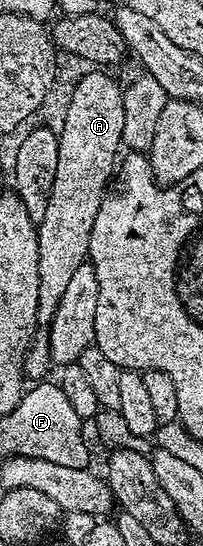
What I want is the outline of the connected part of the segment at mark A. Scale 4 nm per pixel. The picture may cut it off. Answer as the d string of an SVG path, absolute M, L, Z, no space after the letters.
M92 70L96 72L88 72L76 85L72 88L72 97L68 100L68 105L64 108L64 125L58 128L58 168L54 175L53 190L50 191L50 200L47 203L47 209L45 217L38 222L38 231L36 237L38 238L38 314L36 315L37 332L32 338L31 346L27 350L27 354L24 356L24 372L25 377L30 380L42 380L48 372L48 368L51 369L52 363L49 358L49 336L48 328L51 327L54 314L57 313L57 308L61 304L63 291L66 290L67 285L71 281L75 270L78 270L78 266L82 266L88 260L88 247L90 246L90 238L92 237L92 231L94 230L94 218L98 218L98 210L102 206L104 201L104 194L110 187L110 181L113 179L114 173L118 167L118 155L116 151L121 151L124 139L122 138L122 122L124 121L124 88L121 85L116 85L116 80L112 76L107 76L107 71L104 70Z

